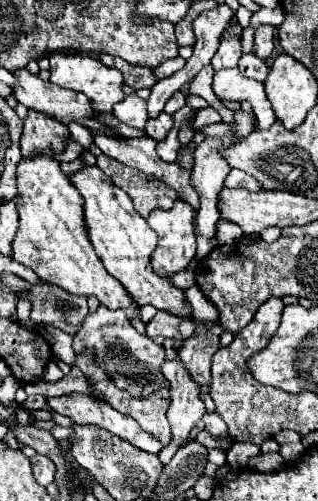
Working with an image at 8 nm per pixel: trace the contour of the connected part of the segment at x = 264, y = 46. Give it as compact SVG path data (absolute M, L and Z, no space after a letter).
M263 25L257 29L255 33L255 45L253 45L253 53L261 59L267 59L273 51L273 37L275 37L275 29L271 25Z

